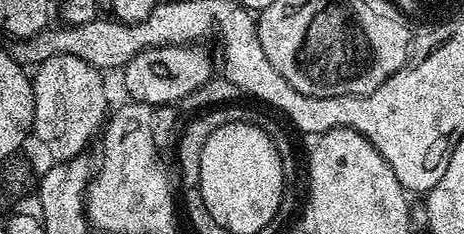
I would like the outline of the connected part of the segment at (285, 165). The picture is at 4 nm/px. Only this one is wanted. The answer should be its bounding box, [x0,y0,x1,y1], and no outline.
[174,103,298,188]

